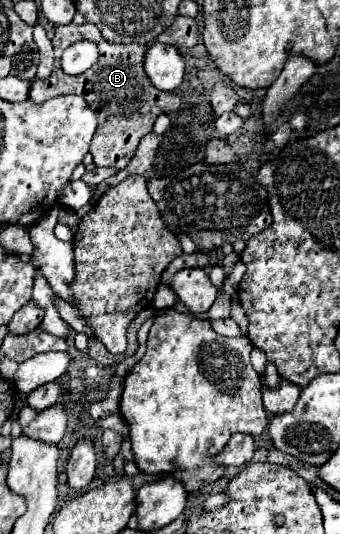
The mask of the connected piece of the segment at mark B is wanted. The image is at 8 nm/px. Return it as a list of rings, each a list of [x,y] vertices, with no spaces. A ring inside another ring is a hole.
[[[86,22],[82,26],[78,26],[78,24],[56,26],[56,36],[54,36],[52,44],[54,44],[54,52],[56,52],[52,74],[46,80],[34,78],[30,84],[28,98],[32,102],[40,104],[40,102],[54,98],[54,96],[80,94],[86,100],[86,104],[96,112],[96,118],[98,118],[98,128],[96,128],[96,134],[90,142],[90,154],[94,158],[94,164],[96,166],[112,166],[116,170],[122,170],[132,160],[140,140],[152,132],[156,118],[160,114],[176,112],[180,108],[180,96],[162,92],[162,90],[154,88],[154,84],[146,76],[140,76],[140,70],[144,68],[142,66],[144,54],[150,44],[130,44],[130,46],[108,44],[100,36],[98,28],[90,22]],[[84,38],[94,40],[98,44],[100,58],[84,74],[66,76],[60,68],[60,56],[64,52],[64,44],[74,44]]]

